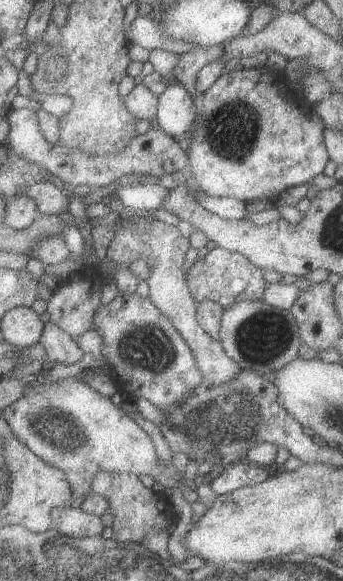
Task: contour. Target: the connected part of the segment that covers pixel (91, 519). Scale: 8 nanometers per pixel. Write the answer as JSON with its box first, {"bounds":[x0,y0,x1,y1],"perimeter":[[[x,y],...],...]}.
{"bounds":[53,507,106,537],"perimeter":[[[62,507],[55,509],[53,516],[54,528],[68,537],[98,537],[106,530],[102,516],[85,512],[82,508]]]}

